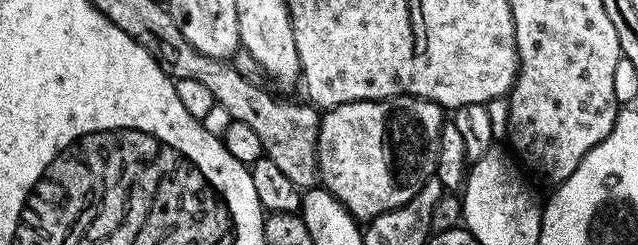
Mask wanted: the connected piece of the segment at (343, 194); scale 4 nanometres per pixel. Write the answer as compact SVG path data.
M393 96L390 100L359 100L327 109L320 117L320 129L316 139L316 175L319 183L327 192L334 194L334 198L338 198L340 205L357 222L367 222L373 220L378 214L386 214L386 210L394 210L398 206L410 202L410 198L414 198L414 194L418 194L418 190L422 190L424 183L436 175L436 162L440 158L440 132L444 129L445 123L445 109L434 102L423 100L417 96Z

